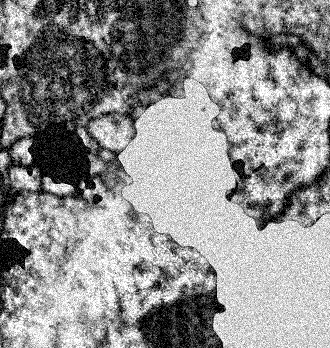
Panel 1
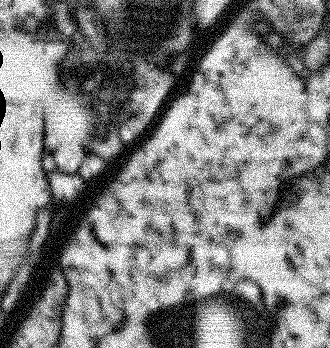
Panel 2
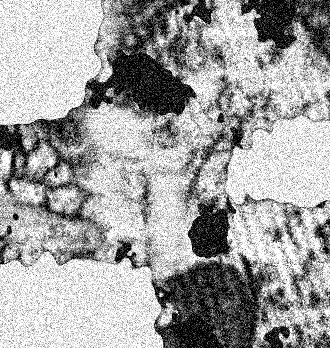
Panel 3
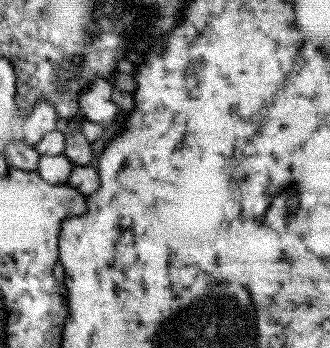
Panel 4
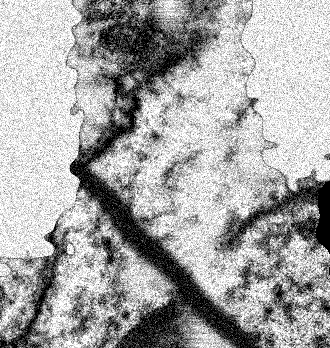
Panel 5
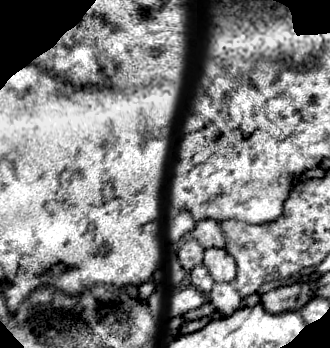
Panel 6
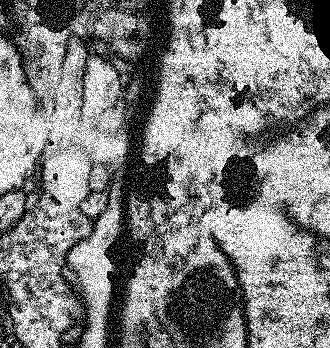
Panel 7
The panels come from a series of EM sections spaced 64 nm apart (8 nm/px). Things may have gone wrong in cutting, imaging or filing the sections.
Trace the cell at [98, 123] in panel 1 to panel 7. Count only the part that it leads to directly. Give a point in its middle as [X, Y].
[101, 79]

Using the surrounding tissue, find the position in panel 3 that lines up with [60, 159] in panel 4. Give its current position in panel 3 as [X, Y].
[66, 190]

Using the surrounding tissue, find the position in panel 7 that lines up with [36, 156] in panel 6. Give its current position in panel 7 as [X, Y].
[245, 29]

